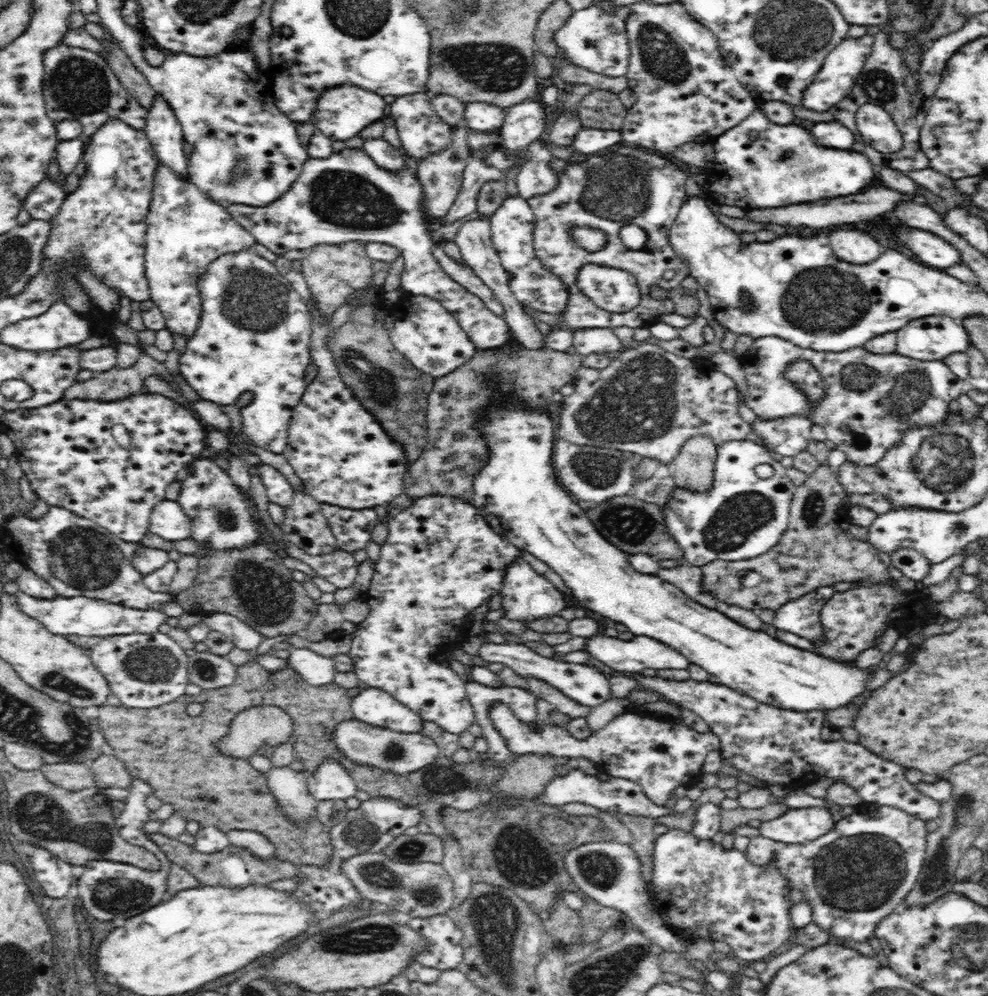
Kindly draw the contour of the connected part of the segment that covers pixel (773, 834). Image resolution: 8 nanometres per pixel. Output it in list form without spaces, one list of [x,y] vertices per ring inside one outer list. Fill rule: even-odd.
[[[826,807],[797,808],[788,809],[774,820],[762,821],[759,830],[762,836],[776,842],[802,844],[830,832],[834,823]]]

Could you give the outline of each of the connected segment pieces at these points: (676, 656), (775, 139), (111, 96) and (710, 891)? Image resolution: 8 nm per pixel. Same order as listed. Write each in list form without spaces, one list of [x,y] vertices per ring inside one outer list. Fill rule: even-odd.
[[[606,636],[590,638],[585,646],[585,651],[598,659],[602,664],[618,672],[642,672],[645,669],[656,671],[664,669],[688,669],[690,661],[668,644],[649,636],[634,636],[629,640],[617,637],[607,639]]]
[[[759,106],[712,142],[715,159],[706,172],[707,192],[709,200],[718,206],[737,206],[748,211],[812,203],[858,194],[874,180],[873,164],[864,154],[820,146],[809,130],[793,123],[772,123]],[[752,131],[758,132],[755,140],[748,135]],[[786,152],[789,155],[784,158]]]
[[[62,42],[44,51],[43,54],[43,97],[47,115],[54,121],[75,120],[82,123],[82,136],[93,135],[108,120],[121,120],[124,124],[144,130],[147,123],[148,109],[144,108],[119,81],[116,73],[110,68],[102,55],[91,50],[68,46]]]
[[[669,829],[658,835],[654,844],[651,884],[652,906],[683,940],[702,938],[711,943],[726,942],[733,954],[742,960],[767,960],[772,951],[778,950],[798,930],[788,917],[792,903],[786,896],[791,888],[773,863],[757,866],[745,857],[744,852],[733,847],[726,849],[711,840],[700,840],[690,831]]]

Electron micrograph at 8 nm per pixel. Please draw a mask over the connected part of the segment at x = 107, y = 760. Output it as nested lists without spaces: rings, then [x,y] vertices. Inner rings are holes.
[[[100,754],[90,763],[98,789],[121,788],[128,790],[131,788],[130,782],[133,776],[126,770],[124,763],[118,760],[114,754]]]

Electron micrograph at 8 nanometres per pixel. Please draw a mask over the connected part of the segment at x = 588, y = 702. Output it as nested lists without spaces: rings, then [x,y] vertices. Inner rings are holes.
[[[506,642],[503,644],[487,643],[481,644],[478,650],[478,657],[489,663],[502,663],[510,667],[522,678],[538,678],[554,686],[557,690],[564,693],[568,698],[580,703],[581,705],[594,708],[600,706],[608,700],[614,699],[611,694],[609,680],[595,668],[584,664],[573,664],[570,662],[560,662],[554,658],[544,658],[540,654],[527,648],[524,643]]]

